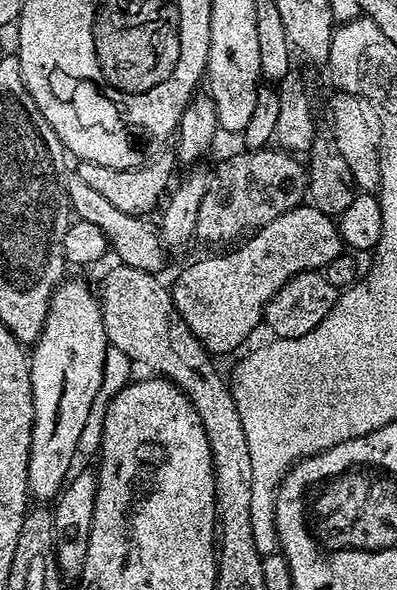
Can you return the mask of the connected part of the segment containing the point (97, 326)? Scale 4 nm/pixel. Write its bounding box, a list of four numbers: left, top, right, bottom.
[28,278,109,501]

